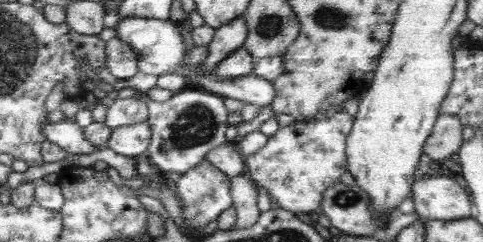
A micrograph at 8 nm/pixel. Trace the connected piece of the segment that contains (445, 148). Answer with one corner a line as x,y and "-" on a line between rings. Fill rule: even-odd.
439,113
430,135
423,143
422,153
425,153
430,160
438,161
450,157
452,153
457,153
463,142
460,131
462,127
457,117

